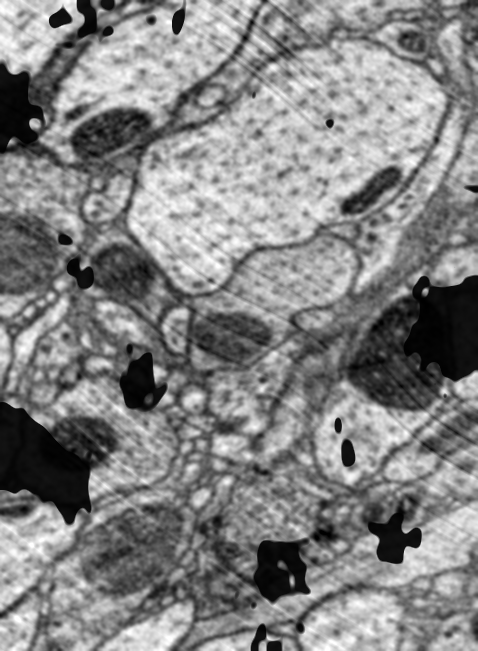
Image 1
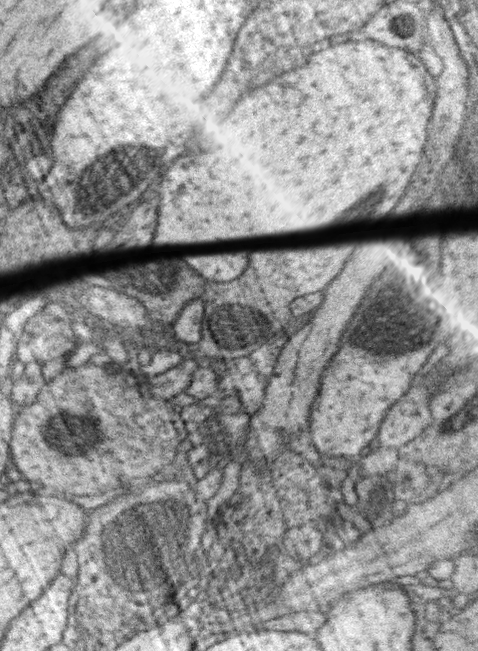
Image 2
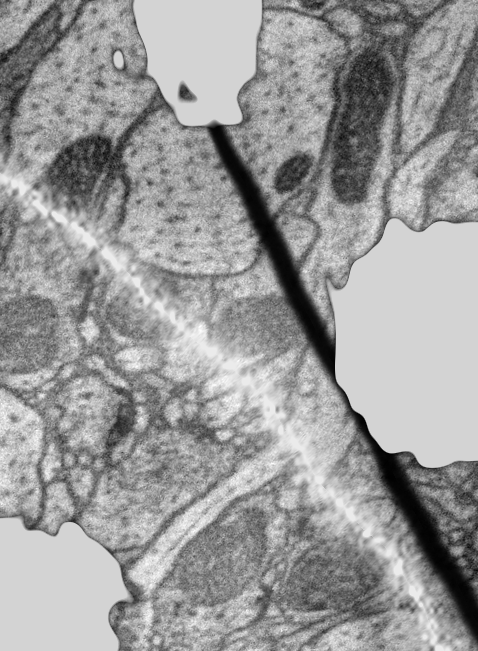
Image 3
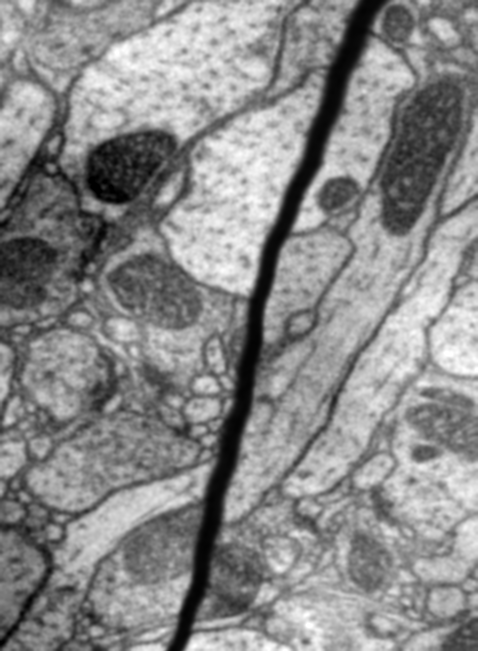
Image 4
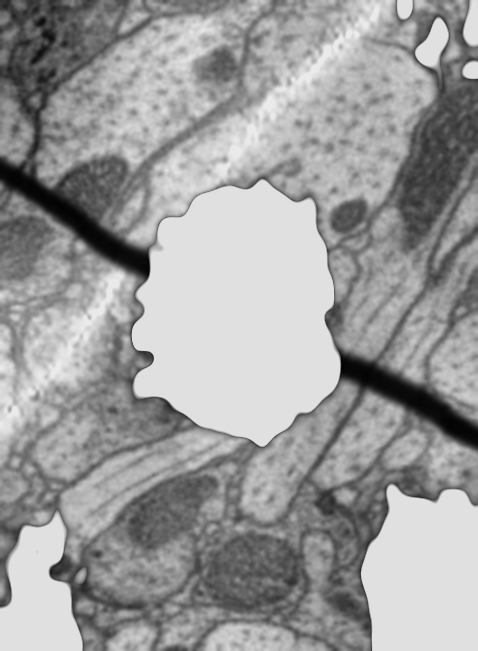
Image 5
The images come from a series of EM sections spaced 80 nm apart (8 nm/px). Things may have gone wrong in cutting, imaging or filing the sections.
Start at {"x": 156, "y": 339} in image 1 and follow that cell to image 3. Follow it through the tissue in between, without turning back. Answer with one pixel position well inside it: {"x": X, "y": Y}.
{"x": 133, "y": 361}

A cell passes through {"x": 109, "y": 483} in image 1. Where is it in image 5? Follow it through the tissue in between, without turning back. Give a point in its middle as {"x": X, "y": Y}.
{"x": 127, "y": 413}

